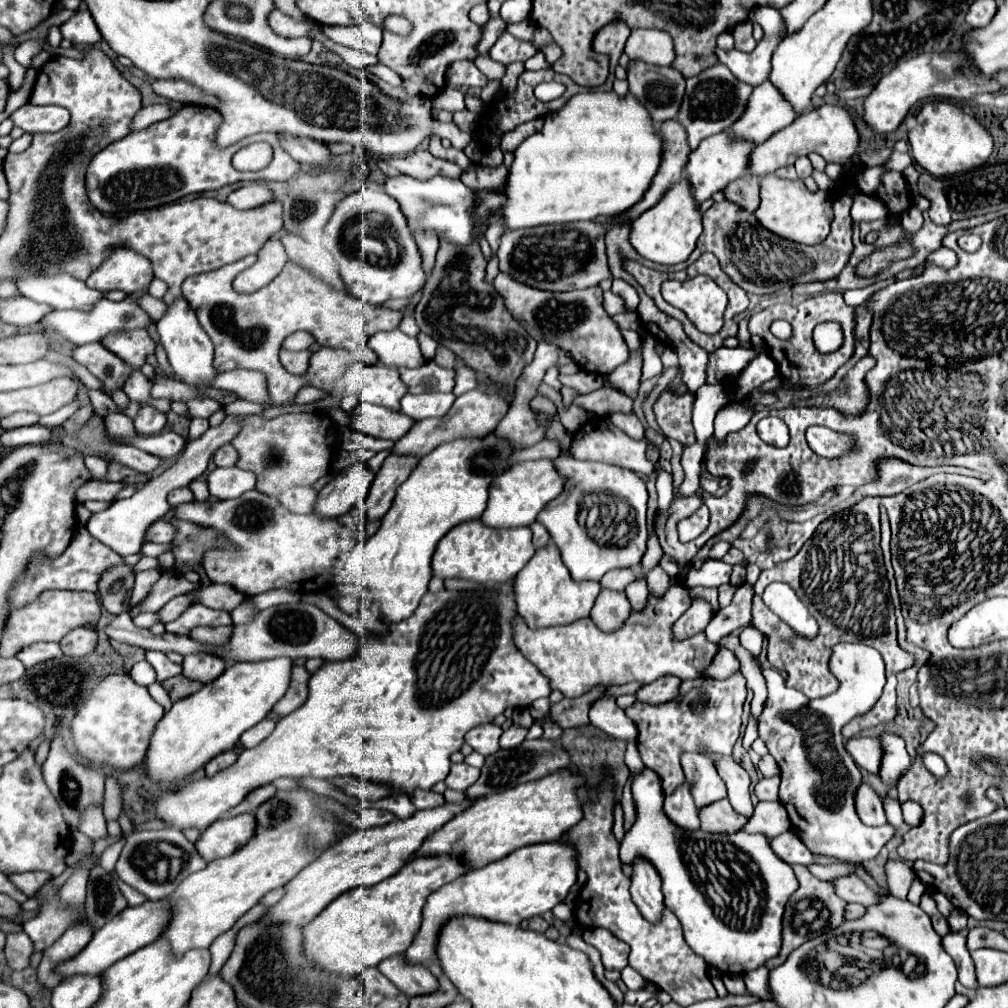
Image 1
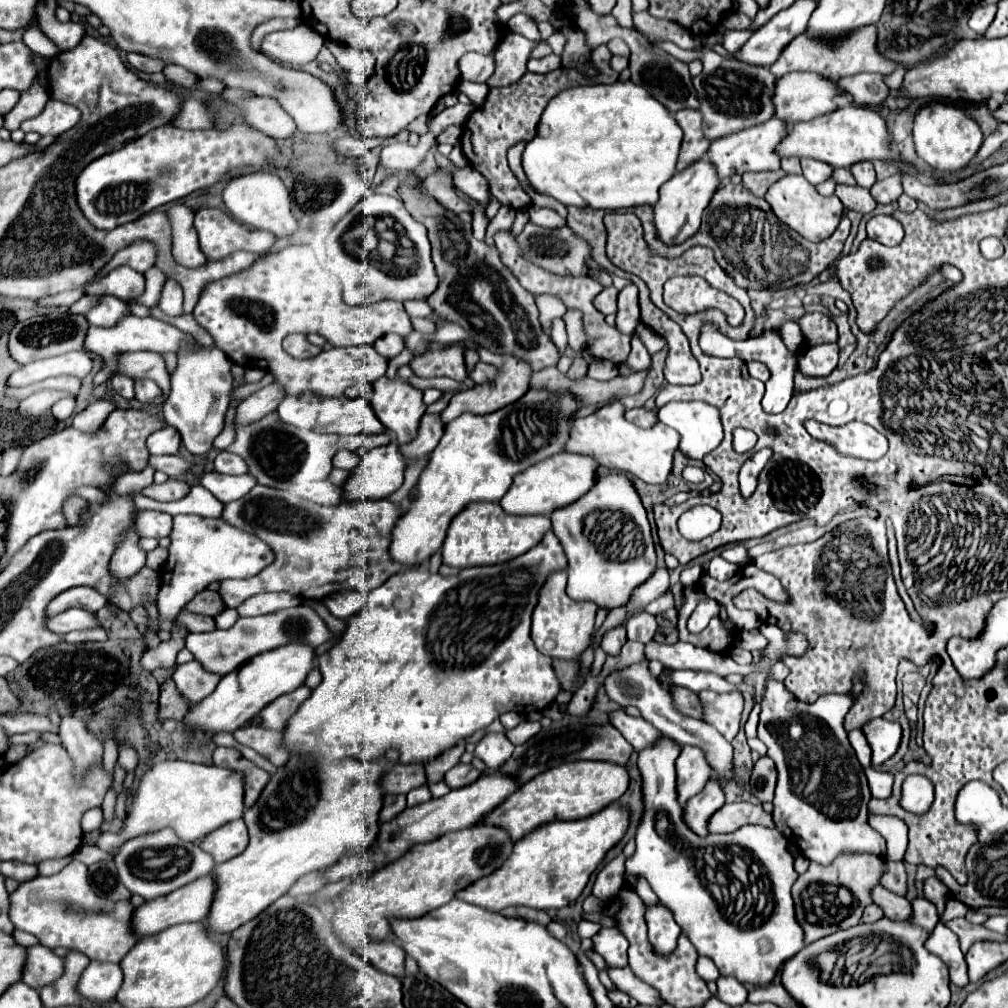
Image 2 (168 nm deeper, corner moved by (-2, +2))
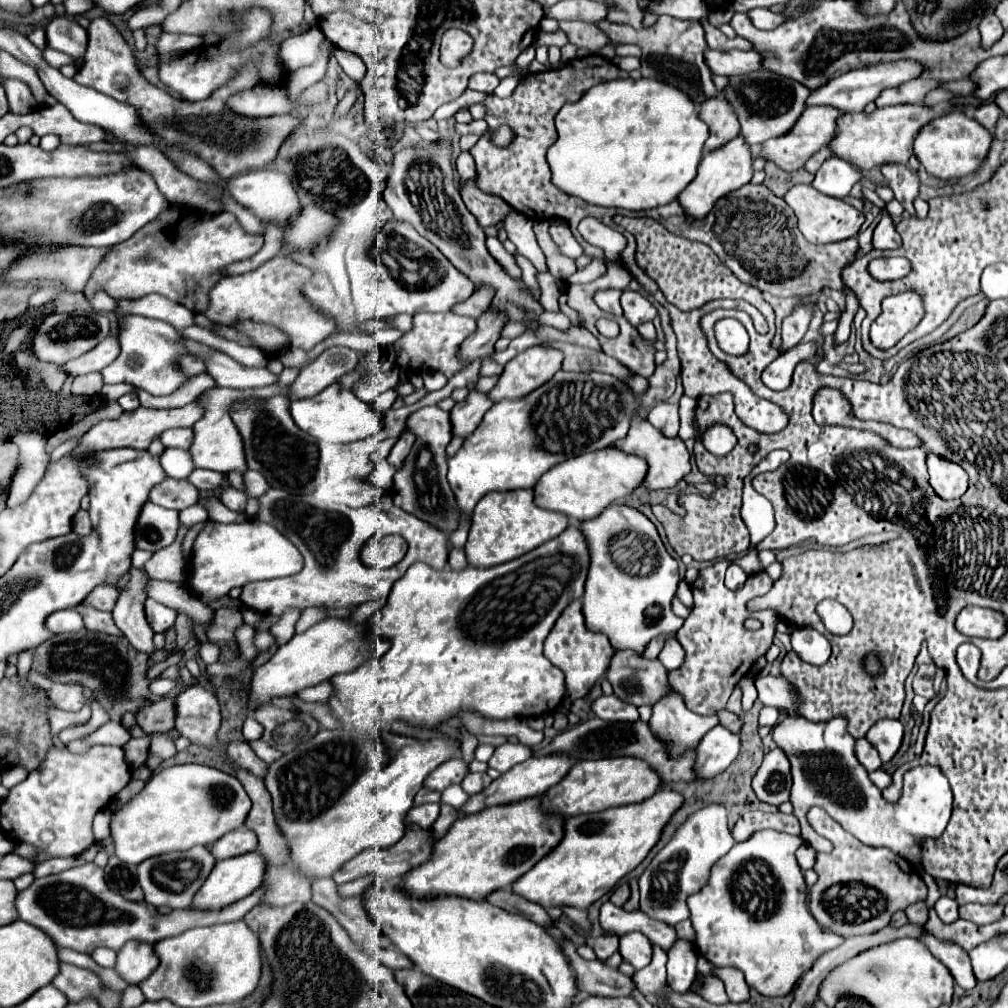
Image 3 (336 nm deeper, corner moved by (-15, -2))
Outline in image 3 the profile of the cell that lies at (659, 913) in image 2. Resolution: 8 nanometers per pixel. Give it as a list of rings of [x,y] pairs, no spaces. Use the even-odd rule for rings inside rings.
[[[677,938],[667,950],[667,982],[677,992],[687,992],[697,974],[697,950],[689,940]]]

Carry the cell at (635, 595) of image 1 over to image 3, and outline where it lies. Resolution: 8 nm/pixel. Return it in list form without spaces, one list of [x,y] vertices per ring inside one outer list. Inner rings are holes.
[[[671,636],[671,638],[665,640],[665,646],[663,646],[661,654],[659,654],[659,660],[663,662],[663,666],[665,666],[667,670],[679,668],[679,666],[683,664],[683,648],[681,648],[681,644],[677,642],[675,636]]]

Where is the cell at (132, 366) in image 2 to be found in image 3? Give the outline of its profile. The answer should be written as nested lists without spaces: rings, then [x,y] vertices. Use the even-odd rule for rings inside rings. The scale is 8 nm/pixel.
[[[181,356],[181,358],[177,360],[177,366],[179,366],[179,370],[181,370],[183,374],[189,374],[189,376],[195,376],[195,374],[205,372],[205,370],[203,370],[203,362],[199,362],[197,358],[189,358],[189,356]]]

